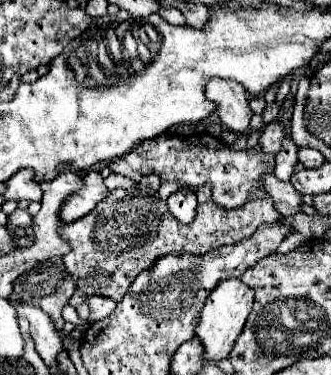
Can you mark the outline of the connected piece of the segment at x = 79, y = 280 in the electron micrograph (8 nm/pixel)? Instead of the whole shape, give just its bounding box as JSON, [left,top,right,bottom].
[61,184,281,302]

